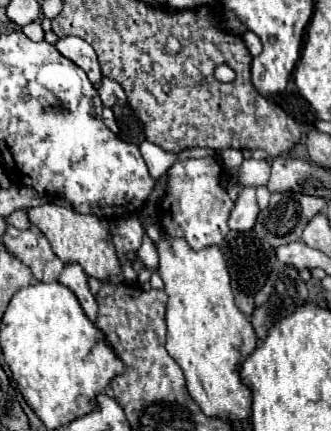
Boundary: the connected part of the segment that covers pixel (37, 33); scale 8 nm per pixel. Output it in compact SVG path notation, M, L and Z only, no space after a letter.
M40 19L28 23L26 27L22 27L22 31L24 31L24 35L26 35L28 39L32 39L32 41L42 41L42 39L44 39L44 29L42 29Z

